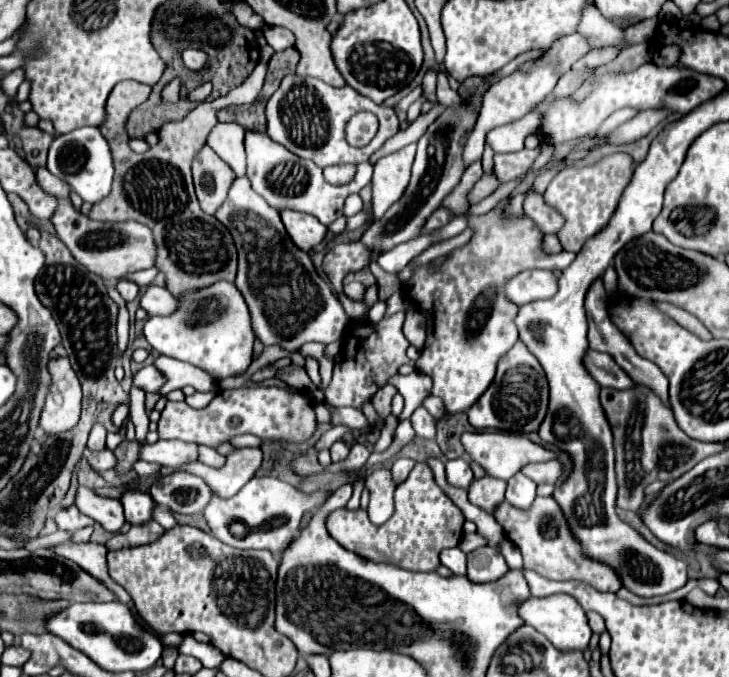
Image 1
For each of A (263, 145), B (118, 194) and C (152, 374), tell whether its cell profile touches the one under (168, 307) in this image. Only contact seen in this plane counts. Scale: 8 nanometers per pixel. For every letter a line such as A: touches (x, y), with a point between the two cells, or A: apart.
A: apart
B: touches (170, 291)
C: apart

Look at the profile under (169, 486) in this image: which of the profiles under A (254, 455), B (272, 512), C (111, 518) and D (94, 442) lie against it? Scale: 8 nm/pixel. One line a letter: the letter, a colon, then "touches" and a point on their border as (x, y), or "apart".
A: touches (189, 473)
B: touches (207, 502)
C: apart
D: apart

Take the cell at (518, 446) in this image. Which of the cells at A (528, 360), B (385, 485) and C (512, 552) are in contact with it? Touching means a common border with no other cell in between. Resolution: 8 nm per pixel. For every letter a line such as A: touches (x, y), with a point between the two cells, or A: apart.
A: touches (501, 431)
B: apart
C: apart

